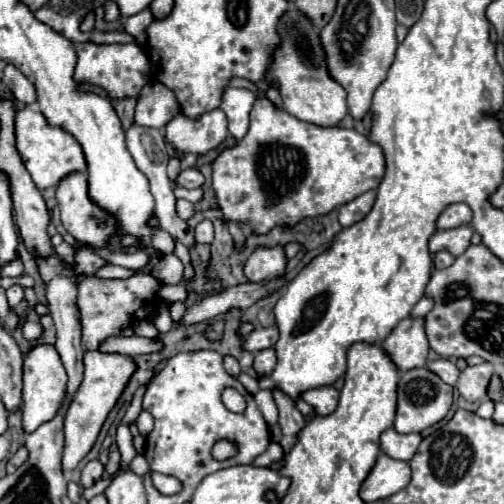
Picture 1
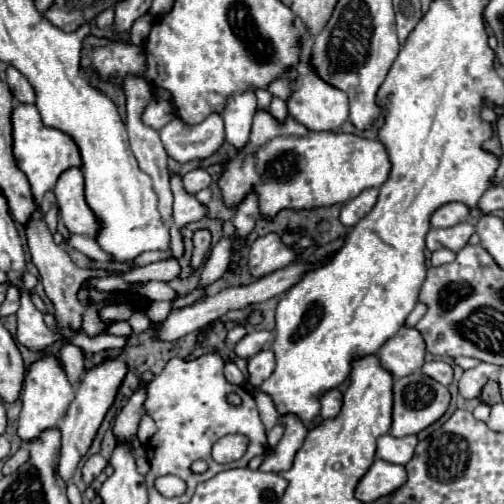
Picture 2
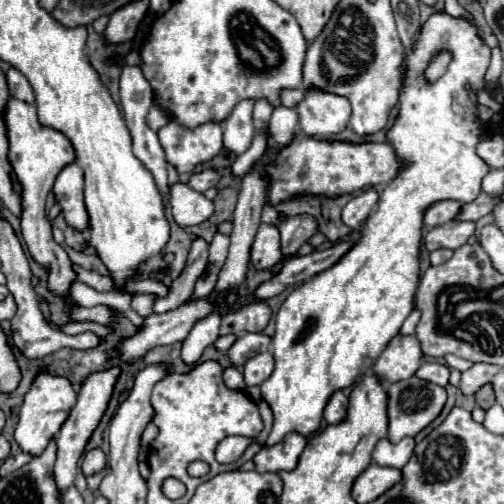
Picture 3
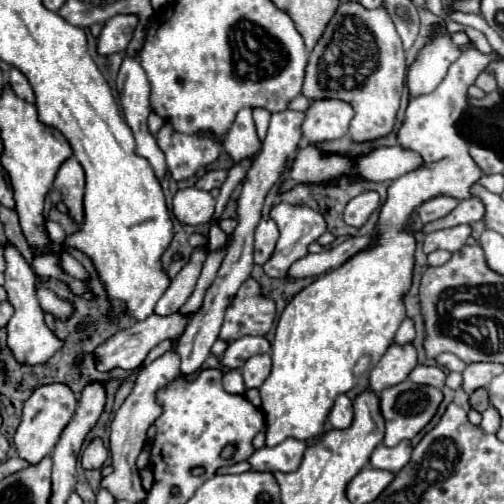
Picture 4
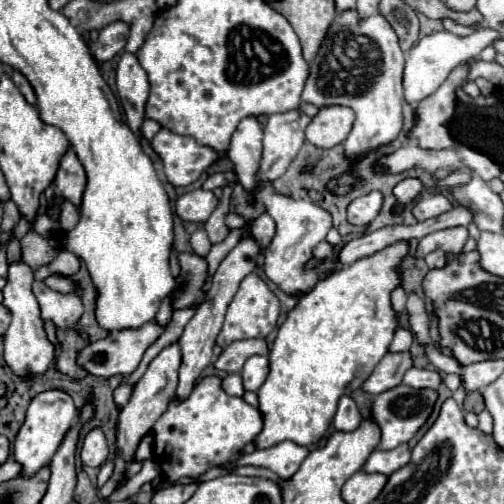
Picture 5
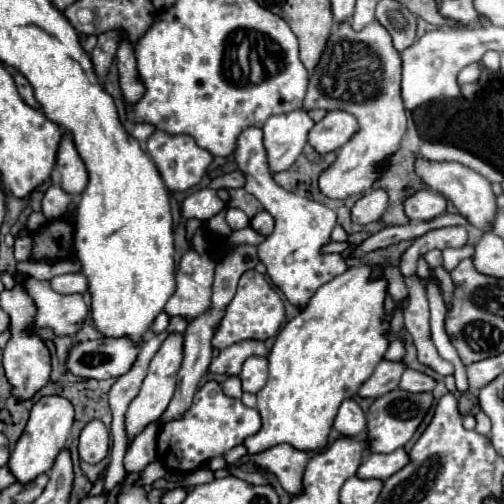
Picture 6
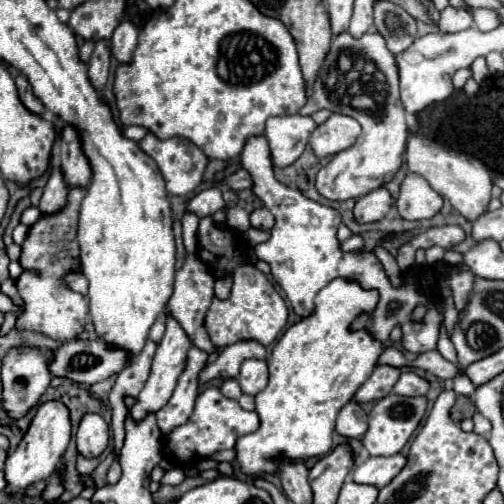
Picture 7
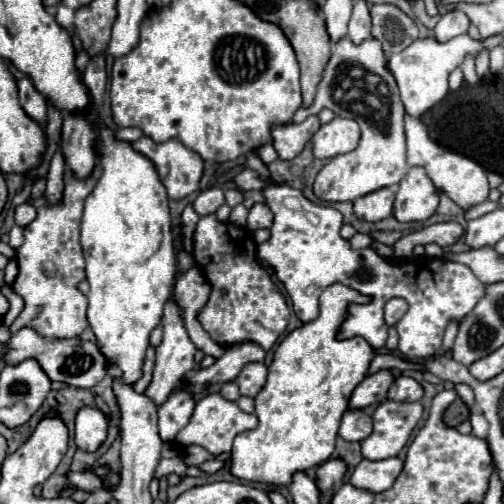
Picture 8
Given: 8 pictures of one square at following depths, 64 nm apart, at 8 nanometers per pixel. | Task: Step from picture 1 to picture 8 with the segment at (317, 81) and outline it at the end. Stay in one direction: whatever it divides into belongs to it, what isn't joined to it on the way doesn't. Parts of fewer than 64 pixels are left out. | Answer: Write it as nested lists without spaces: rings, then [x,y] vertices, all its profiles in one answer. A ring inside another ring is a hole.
[[[336,116],[332,122],[324,124],[312,136],[312,148],[316,158],[334,158],[354,150],[360,142],[360,126],[356,120]]]

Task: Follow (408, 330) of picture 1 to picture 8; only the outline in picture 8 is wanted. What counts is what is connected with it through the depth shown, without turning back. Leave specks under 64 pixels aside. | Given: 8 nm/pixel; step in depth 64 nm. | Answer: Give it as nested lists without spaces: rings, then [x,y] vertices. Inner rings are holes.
[[[380,370],[376,374],[372,374],[372,376],[366,376],[356,386],[356,390],[352,392],[348,408],[364,410],[366,406],[382,404],[386,400],[386,394],[388,394],[388,388],[390,388],[392,382],[394,382],[394,378],[392,378],[392,374],[388,370]]]

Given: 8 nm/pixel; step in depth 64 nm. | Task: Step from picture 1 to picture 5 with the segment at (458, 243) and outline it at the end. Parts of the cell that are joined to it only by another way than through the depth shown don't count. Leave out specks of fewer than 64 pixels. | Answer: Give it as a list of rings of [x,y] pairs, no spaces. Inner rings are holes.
[[[466,226],[438,230],[438,232],[432,232],[424,238],[420,238],[414,256],[424,258],[426,254],[430,254],[436,248],[440,248],[444,252],[460,252],[462,246],[466,244],[466,240],[468,240],[468,228]]]

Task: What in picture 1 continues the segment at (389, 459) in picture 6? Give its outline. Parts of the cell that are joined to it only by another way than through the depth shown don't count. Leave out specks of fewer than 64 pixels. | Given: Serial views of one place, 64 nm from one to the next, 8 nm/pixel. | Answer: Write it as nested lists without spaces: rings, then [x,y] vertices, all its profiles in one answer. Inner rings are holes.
[[[390,428],[380,436],[380,450],[394,460],[408,462],[416,454],[420,440],[420,434],[398,434]]]

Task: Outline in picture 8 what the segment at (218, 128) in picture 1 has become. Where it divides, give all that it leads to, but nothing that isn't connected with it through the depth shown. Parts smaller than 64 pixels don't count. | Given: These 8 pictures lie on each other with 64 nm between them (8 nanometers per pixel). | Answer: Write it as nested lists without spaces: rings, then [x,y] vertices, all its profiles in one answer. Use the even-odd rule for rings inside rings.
[[[142,136],[140,140],[132,142],[132,148],[154,162],[160,182],[168,190],[168,198],[182,200],[198,190],[204,172],[204,160],[180,144],[180,140],[156,144],[148,140],[148,136]]]

